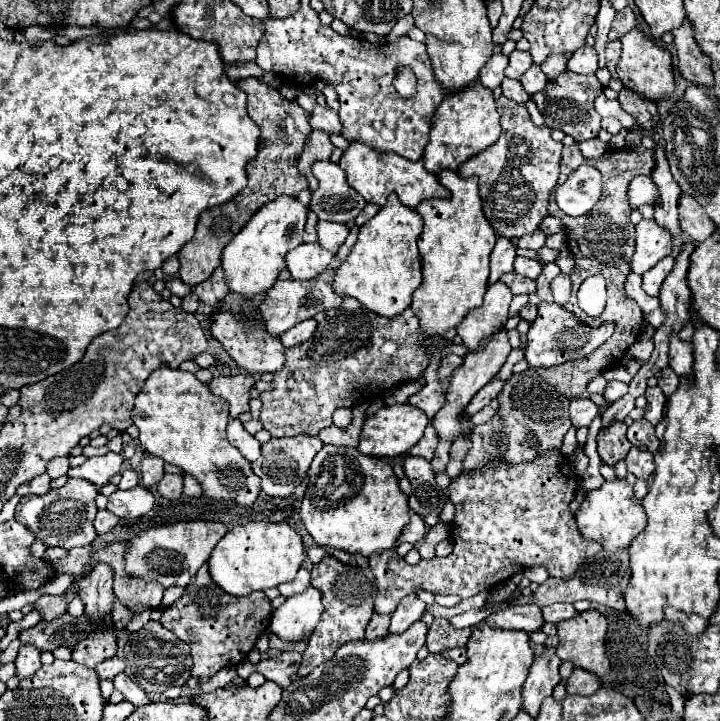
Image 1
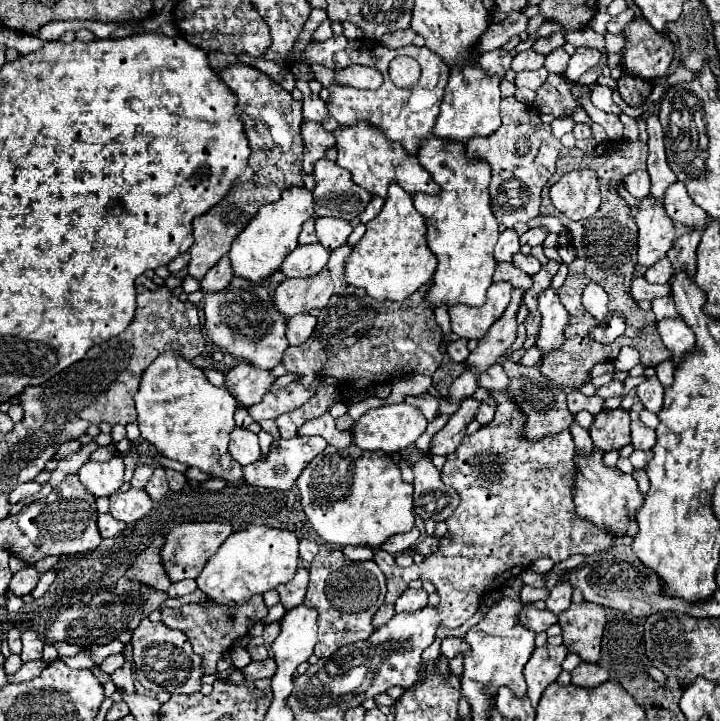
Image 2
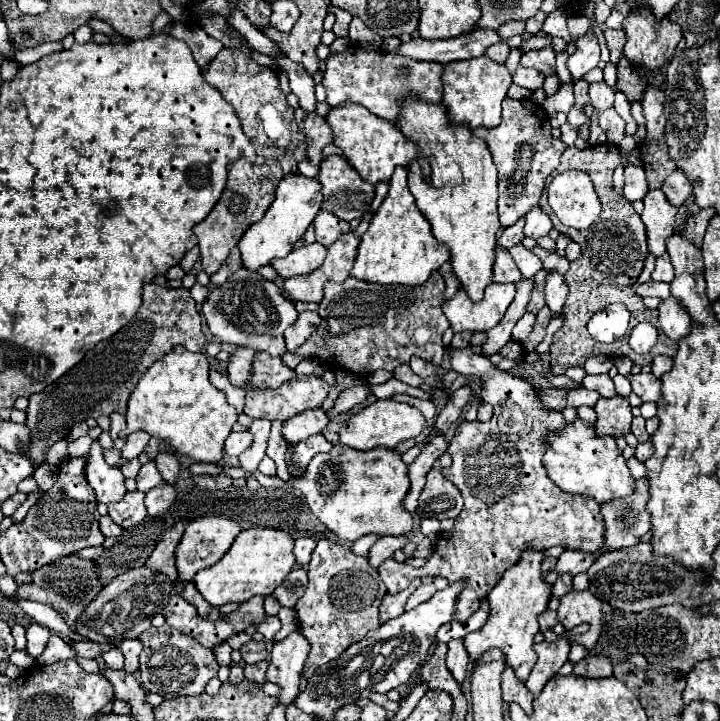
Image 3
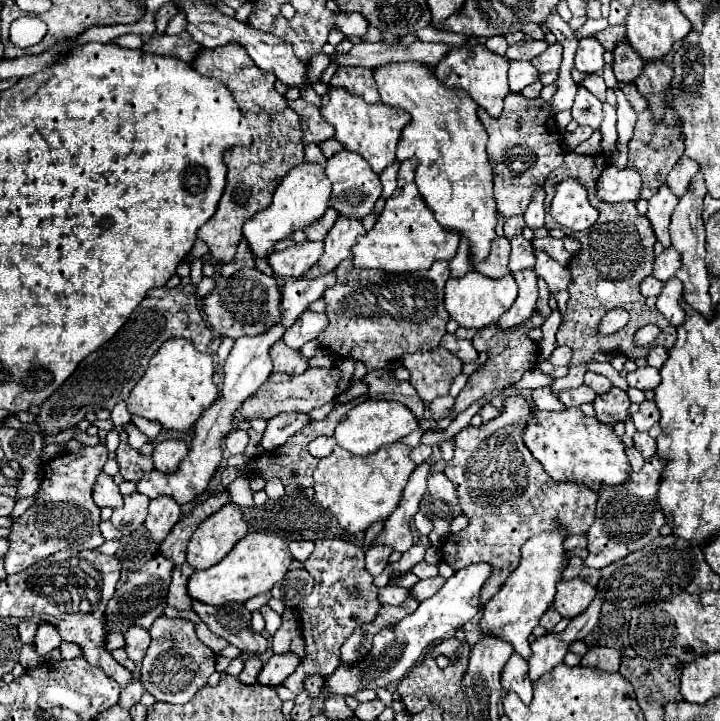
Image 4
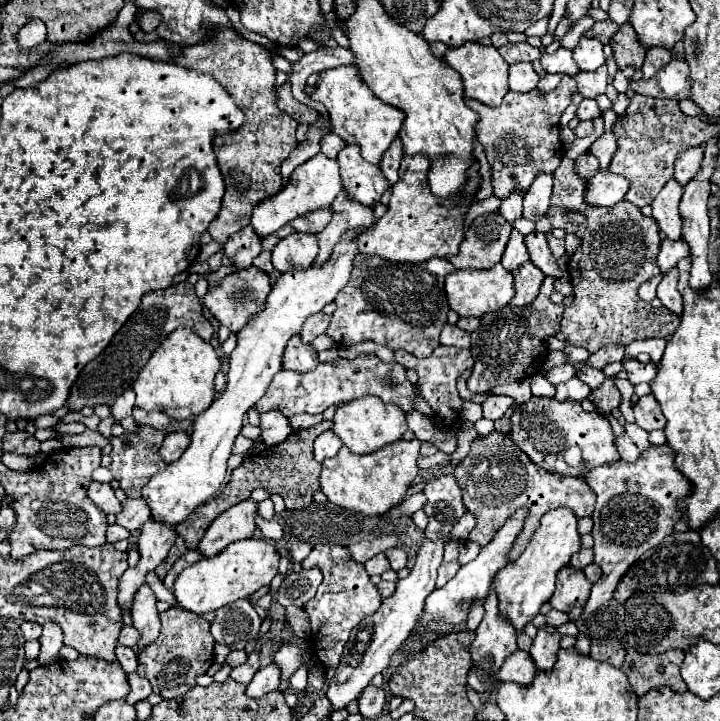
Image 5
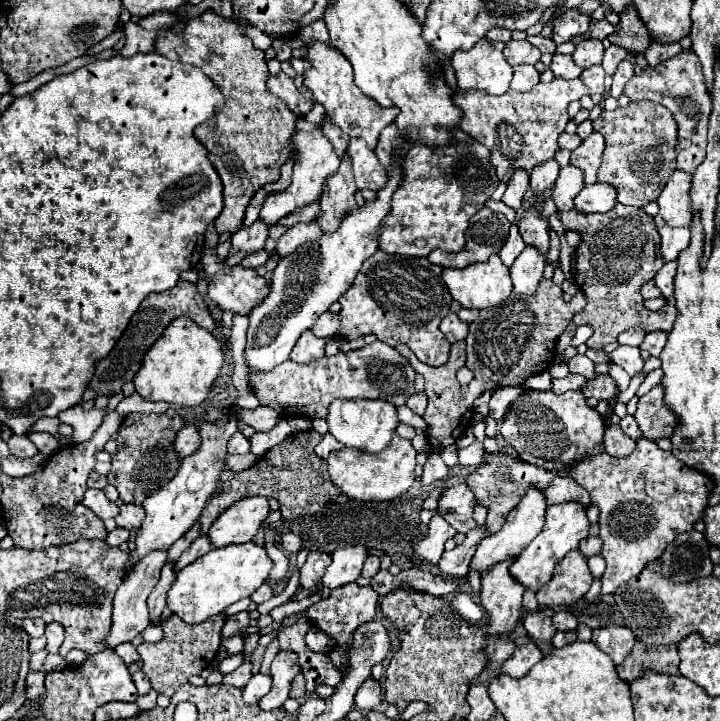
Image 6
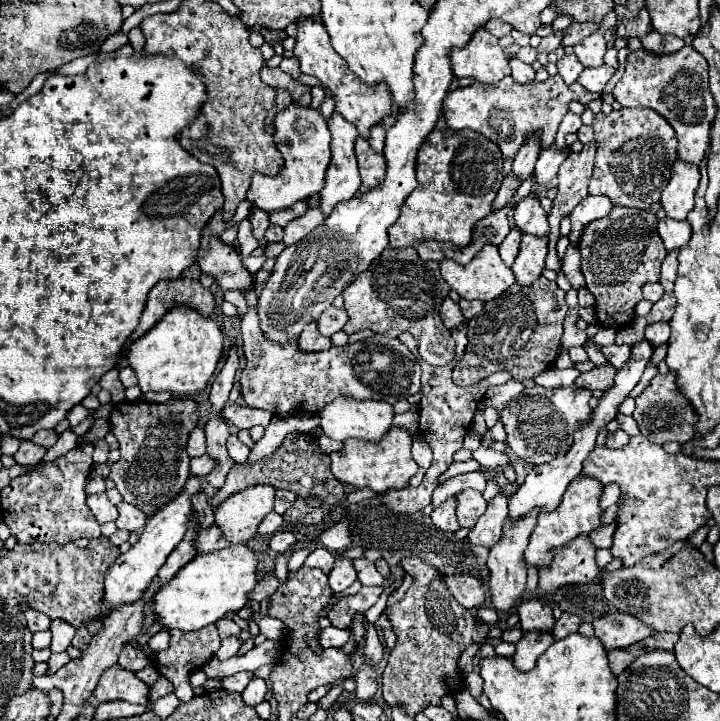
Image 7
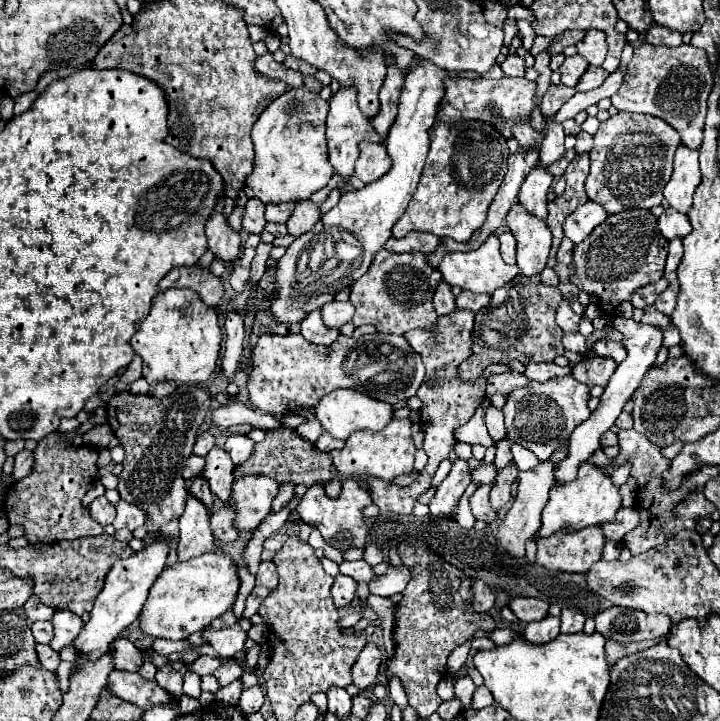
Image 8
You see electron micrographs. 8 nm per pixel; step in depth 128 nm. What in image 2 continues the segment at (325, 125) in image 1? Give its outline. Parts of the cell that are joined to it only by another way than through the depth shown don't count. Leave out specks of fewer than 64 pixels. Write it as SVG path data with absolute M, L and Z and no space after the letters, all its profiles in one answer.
M296 82L296 88L300 88L300 92L304 94L302 98L302 110L304 110L304 118L306 120L314 120L314 122L322 122L328 116L328 108L326 104L310 92L308 82Z

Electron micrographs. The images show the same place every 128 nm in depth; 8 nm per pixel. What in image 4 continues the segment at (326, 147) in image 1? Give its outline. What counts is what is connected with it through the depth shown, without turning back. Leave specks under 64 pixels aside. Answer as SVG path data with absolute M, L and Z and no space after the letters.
M302 98L298 100L288 100L288 106L298 114L300 118L300 128L304 132L302 140L304 144L320 144L328 138L334 136L334 126L320 114L320 106L308 104Z

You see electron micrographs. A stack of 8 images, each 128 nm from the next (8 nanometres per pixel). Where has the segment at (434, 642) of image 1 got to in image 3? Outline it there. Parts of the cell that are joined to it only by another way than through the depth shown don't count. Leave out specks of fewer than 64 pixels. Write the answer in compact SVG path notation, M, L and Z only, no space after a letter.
M448 348L452 370L468 376L480 376L484 380L482 398L484 402L494 406L494 416L488 422L472 422L472 424L458 424L456 434L448 446L448 452L452 456L452 466L444 468L442 474L448 478L462 494L464 508L460 516L456 518L456 524L450 532L446 532L446 540L438 540L434 546L432 556L422 568L410 570L408 562L396 562L394 558L382 562L378 568L378 574L382 582L386 584L390 594L396 594L404 590L410 584L410 578L422 578L422 576L446 576L452 580L468 580L468 588L460 594L458 600L458 612L456 620L464 622L468 616L472 616L480 604L486 600L488 592L500 582L500 576L520 560L520 552L526 544L532 544L534 548L552 548L552 546L566 546L568 550L584 550L584 552L596 552L604 544L604 520L600 516L600 504L592 500L590 496L580 494L566 494L562 492L546 474L542 466L542 454L544 454L544 436L548 430L560 430L564 428L566 420L560 412L544 408L538 394L532 390L532 386L516 376L510 376L506 372L500 372L494 368L494 364L480 354L474 354L470 348Z

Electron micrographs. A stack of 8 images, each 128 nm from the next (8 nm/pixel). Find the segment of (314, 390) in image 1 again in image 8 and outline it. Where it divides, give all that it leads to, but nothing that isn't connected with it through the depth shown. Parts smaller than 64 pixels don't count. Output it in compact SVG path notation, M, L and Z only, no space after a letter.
M380 250L370 264L370 270L350 286L350 302L356 306L352 318L354 326L374 324L378 332L384 334L406 334L414 328L430 328L436 322L436 312L432 306L432 292L442 274L432 270L426 262L426 256L420 252L388 252Z

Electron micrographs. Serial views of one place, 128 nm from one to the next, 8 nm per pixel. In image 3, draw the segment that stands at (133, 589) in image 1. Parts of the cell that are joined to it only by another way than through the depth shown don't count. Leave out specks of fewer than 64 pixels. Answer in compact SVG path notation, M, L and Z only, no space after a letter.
M188 520L186 522L178 522L172 528L164 530L160 542L154 546L154 550L152 550L152 554L150 554L148 562L146 562L150 568L160 568L160 572L164 572L174 582L178 580L174 552L176 552L176 546L178 546L178 542L180 542L180 538L184 534L186 524L188 524Z

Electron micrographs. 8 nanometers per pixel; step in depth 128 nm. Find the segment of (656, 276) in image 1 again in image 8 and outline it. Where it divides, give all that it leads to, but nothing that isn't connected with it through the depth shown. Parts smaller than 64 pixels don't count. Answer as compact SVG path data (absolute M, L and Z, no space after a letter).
M666 208L664 214L658 218L658 228L660 232L672 240L672 238L684 238L692 232L692 226L690 226L690 220L686 214L682 212L676 212L674 208Z

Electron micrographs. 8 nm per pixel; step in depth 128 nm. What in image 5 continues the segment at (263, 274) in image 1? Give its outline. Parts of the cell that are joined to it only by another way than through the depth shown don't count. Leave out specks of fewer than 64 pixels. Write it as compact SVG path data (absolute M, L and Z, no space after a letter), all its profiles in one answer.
M318 152L314 158L310 158L308 162L304 162L300 168L296 168L292 172L290 184L284 190L280 190L276 196L264 198L254 208L252 228L256 230L258 236L264 238L264 236L280 230L284 224L288 224L296 216L304 216L306 212L312 212L322 206L330 206L340 190L342 190L342 180L340 180L340 172L338 172L338 162L328 158L326 154Z

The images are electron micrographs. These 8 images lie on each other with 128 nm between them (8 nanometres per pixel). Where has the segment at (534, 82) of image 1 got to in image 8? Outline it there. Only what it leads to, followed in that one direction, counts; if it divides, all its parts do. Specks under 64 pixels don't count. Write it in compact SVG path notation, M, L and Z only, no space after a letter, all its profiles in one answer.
M508 54L506 60L500 64L500 68L504 70L506 76L524 76L524 72L526 72L524 58L520 58L518 54Z

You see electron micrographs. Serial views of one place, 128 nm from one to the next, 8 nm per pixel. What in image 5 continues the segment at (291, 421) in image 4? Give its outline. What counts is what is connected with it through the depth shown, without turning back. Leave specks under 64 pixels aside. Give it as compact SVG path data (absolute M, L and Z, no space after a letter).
M262 412L260 414L260 430L262 430L262 440L266 446L276 446L292 434L292 428L288 420L282 416L282 412Z

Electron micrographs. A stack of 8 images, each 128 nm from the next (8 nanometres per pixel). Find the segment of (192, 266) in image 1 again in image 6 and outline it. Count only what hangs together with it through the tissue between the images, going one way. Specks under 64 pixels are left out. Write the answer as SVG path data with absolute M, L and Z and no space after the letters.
M204 12L198 18L186 20L182 34L176 34L174 30L158 32L154 48L162 56L178 58L186 64L196 64L202 68L202 72L226 98L226 104L218 110L216 118L200 124L194 132L208 150L208 160L224 184L224 210L216 218L216 230L218 234L234 234L242 228L242 216L254 192L280 178L280 166L292 154L290 136L294 132L296 116L280 98L268 92L268 66L264 52L254 48L252 40L234 20L214 12Z

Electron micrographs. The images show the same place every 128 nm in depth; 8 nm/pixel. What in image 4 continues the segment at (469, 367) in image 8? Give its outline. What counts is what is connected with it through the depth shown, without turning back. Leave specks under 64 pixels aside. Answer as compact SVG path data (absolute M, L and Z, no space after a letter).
M542 278L538 280L538 288L540 288L540 298L538 298L538 302L536 302L534 314L532 314L526 322L522 322L522 324L518 324L518 326L502 332L502 340L496 340L496 338L498 338L496 324L488 324L488 326L484 326L482 330L476 332L476 336L472 338L474 348L476 348L478 352L486 352L486 354L488 354L488 360L486 360L486 364L484 364L480 370L476 370L476 374L472 374L472 376L468 378L466 386L462 388L462 392L460 392L458 398L456 398L456 406L454 406L454 410L450 412L450 418L456 418L462 410L466 410L474 400L482 398L484 394L488 394L488 392L492 392L492 390L502 390L502 388L506 388L506 386L512 386L514 382L518 382L518 380L522 378L524 372L532 370L532 368L538 364L538 352L540 352L540 348L538 348L538 344L536 344L532 338L528 338L528 330L530 330L530 328L536 328L536 326L542 326L542 322L552 314L552 310L550 310L550 306L548 306L550 290L548 290L548 286L546 286L546 282L544 282Z

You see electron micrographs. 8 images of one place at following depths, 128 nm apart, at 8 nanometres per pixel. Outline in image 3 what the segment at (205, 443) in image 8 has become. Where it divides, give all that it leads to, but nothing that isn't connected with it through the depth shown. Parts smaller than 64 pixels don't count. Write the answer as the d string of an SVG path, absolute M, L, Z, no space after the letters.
M160 452L156 456L156 468L160 470L162 478L168 482L168 484L176 484L176 478L178 478L178 472L180 472L180 462L174 454L166 454L166 452Z

